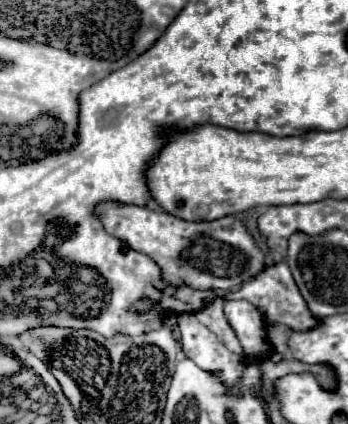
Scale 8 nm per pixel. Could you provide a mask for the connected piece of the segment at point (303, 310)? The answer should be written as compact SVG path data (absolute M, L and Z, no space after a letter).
M284 260L280 262L272 262L268 266L264 266L254 278L250 278L238 292L232 292L232 294L226 294L226 298L244 298L248 302L252 302L268 320L272 322L280 322L280 324L286 324L290 326L292 330L310 330L310 328L316 328L318 326L318 318L312 316L312 312L308 310L308 304L304 302L292 274L290 274L290 268Z

